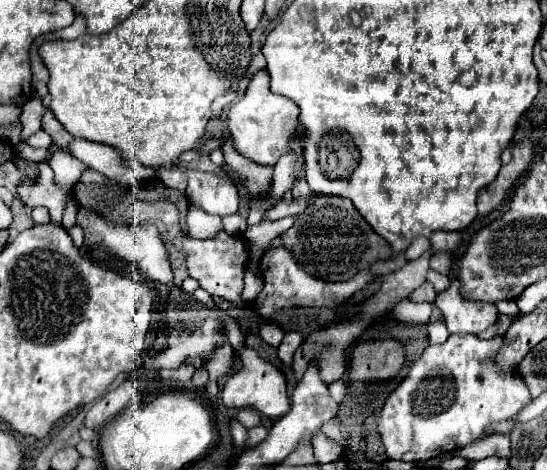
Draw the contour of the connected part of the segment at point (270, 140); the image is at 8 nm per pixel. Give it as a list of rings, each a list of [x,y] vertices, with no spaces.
[[[259,70],[251,78],[245,96],[231,106],[225,118],[225,126],[227,126],[225,138],[231,140],[237,152],[247,160],[259,166],[275,168],[279,158],[287,152],[289,142],[293,142],[299,136],[297,116],[299,116],[299,106],[295,106],[295,102],[291,102],[289,98],[279,98],[277,94],[271,94],[269,74],[265,70]]]

